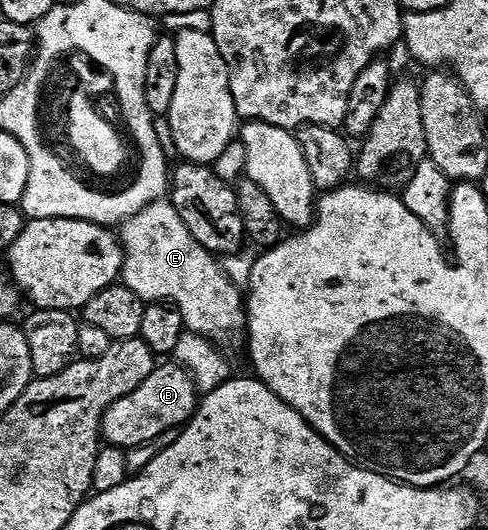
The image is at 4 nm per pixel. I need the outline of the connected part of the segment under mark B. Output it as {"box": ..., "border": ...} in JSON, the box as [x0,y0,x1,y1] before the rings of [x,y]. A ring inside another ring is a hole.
{"box":[101,364,200,452],"border":[[[177,364],[155,365],[152,376],[140,384],[128,396],[116,400],[102,417],[101,437],[107,446],[119,446],[127,452],[149,442],[158,442],[161,434],[177,431],[194,417],[200,405],[200,391],[194,384],[194,377]]]}

